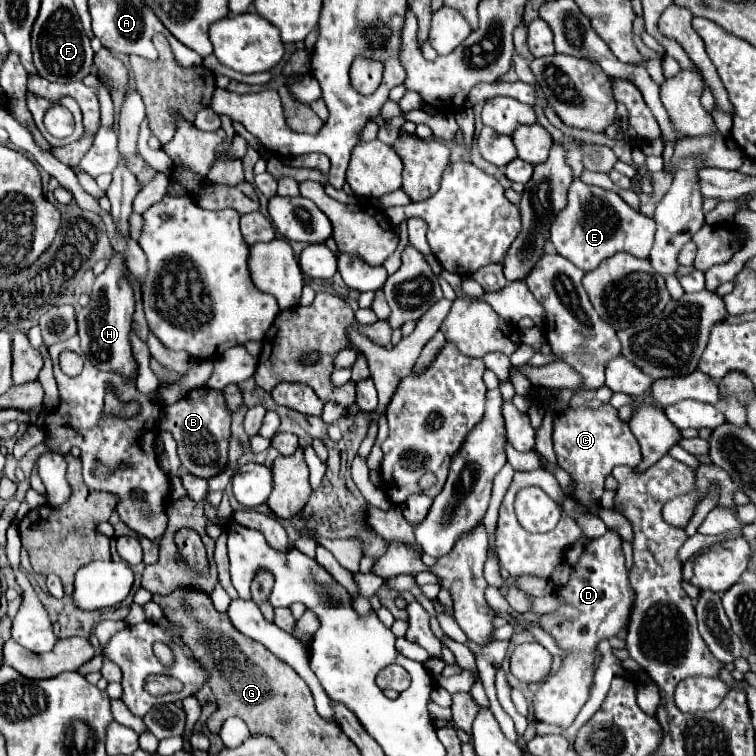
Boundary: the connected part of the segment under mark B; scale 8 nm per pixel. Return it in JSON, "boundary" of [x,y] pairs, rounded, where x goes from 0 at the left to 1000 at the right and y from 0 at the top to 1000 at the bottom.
{"boundary":[[[259,513],[249,519],[241,529],[217,540],[209,569],[225,571],[230,577],[238,611],[251,627],[278,635],[299,619],[304,587],[304,550],[302,545],[296,545],[296,524],[291,516]]]}

